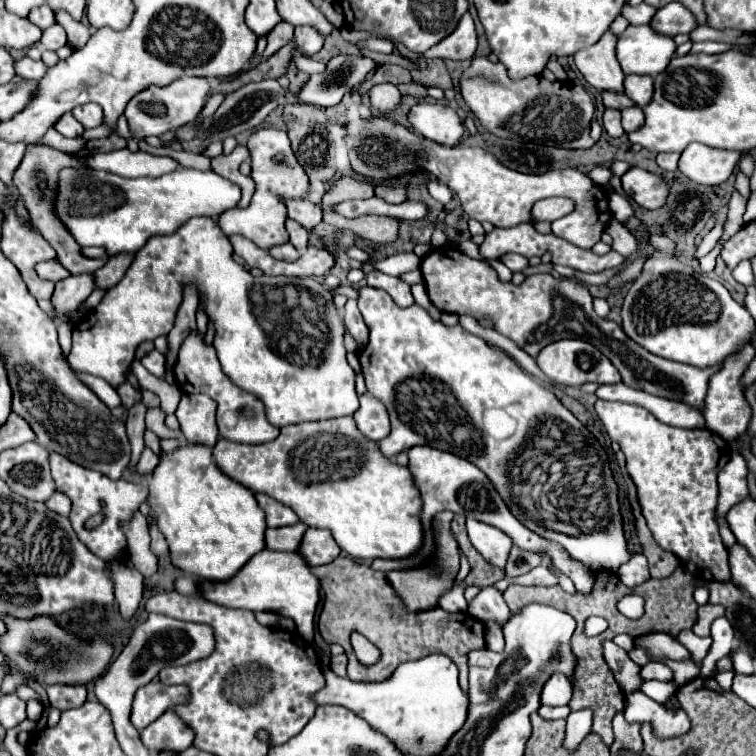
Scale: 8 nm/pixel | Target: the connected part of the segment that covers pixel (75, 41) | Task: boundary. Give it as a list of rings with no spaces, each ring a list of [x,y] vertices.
[[[55,12],[57,22],[65,28],[67,32],[67,44],[71,48],[83,48],[91,36],[89,26],[83,26],[81,22],[75,22],[67,12]]]

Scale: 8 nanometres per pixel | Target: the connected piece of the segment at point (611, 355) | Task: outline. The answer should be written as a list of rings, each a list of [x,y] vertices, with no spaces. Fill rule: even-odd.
[[[451,246],[433,248],[421,262],[421,274],[423,274],[423,280],[425,280],[425,288],[427,288],[429,300],[439,312],[453,312],[453,314],[459,314],[459,316],[473,316],[477,320],[491,320],[493,328],[499,334],[511,338],[531,358],[535,358],[547,344],[553,344],[555,340],[577,338],[577,340],[589,342],[595,348],[599,348],[613,362],[613,366],[619,370],[619,374],[623,378],[623,384],[627,384],[629,388],[637,388],[637,390],[649,392],[653,396],[679,400],[679,402],[685,402],[685,404],[689,404],[693,408],[701,408],[703,406],[703,398],[707,394],[707,380],[719,368],[719,364],[717,364],[713,368],[699,370],[695,366],[671,362],[671,360],[665,360],[665,358],[659,358],[659,356],[647,352],[643,346],[635,344],[635,340],[627,338],[627,334],[623,332],[621,324],[617,324],[613,320],[599,318],[595,314],[593,298],[591,298],[589,290],[585,288],[585,284],[577,282],[575,278],[553,278],[551,274],[531,274],[531,276],[525,278],[523,284],[515,286],[513,282],[501,282],[497,272],[489,264],[473,260],[473,258],[465,256],[461,250],[451,248]]]

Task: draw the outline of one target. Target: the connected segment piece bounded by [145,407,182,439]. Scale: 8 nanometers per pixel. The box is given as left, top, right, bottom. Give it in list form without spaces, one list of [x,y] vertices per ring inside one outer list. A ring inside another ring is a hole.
[[[148,408],[145,415],[146,428],[154,432],[159,438],[173,438],[176,439],[182,435],[181,432],[171,432],[165,425],[165,413],[160,409]]]

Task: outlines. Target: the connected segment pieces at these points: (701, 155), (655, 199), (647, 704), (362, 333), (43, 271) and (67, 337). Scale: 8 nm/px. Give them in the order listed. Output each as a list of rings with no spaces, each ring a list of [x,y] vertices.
[[[693,142],[679,158],[679,172],[697,184],[721,184],[731,176],[739,156],[739,152],[717,150]]]
[[[631,168],[621,176],[623,190],[641,206],[647,210],[663,208],[667,202],[667,182],[653,172],[647,172],[643,168]]]
[[[643,692],[625,696],[625,718],[629,722],[649,722],[657,738],[675,738],[691,730],[689,718],[683,708],[667,708],[665,704],[655,702]]]
[[[347,300],[347,304],[345,304],[345,328],[357,340],[359,348],[363,348],[367,344],[369,332],[367,332],[367,326],[365,326],[363,318],[361,318],[361,312],[357,310],[355,300]]]
[[[49,260],[49,262],[39,262],[37,264],[37,274],[43,280],[51,280],[51,282],[59,282],[63,278],[69,276],[69,272],[59,264],[59,260]]]
[[[64,322],[58,326],[57,330],[60,347],[63,351],[64,357],[67,358],[71,349],[73,328],[69,325],[69,323]]]

